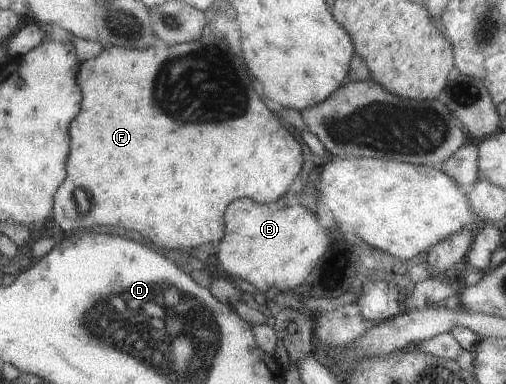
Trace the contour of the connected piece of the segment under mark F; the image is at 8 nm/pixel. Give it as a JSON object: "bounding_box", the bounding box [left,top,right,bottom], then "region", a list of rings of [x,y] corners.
{"bounding_box":[53,24,304,251],"region":[[[206,24],[204,37],[200,37],[195,42],[175,46],[160,43],[145,50],[110,45],[110,47],[104,47],[95,58],[82,63],[77,82],[83,93],[83,108],[72,122],[72,153],[68,157],[68,181],[60,187],[60,193],[55,193],[53,219],[56,221],[56,227],[62,229],[64,233],[72,233],[76,229],[94,229],[100,225],[118,227],[126,231],[138,231],[160,247],[189,251],[204,243],[216,243],[223,240],[225,236],[224,213],[236,200],[250,198],[259,204],[278,206],[280,199],[282,201],[288,199],[288,189],[296,181],[296,177],[299,177],[302,165],[304,165],[302,145],[278,121],[278,117],[264,105],[264,101],[256,93],[256,81],[252,79],[252,75],[244,75],[248,69],[246,65],[242,65],[242,57],[244,57],[242,53],[232,53],[228,41],[218,39],[212,33],[210,24]]]}

